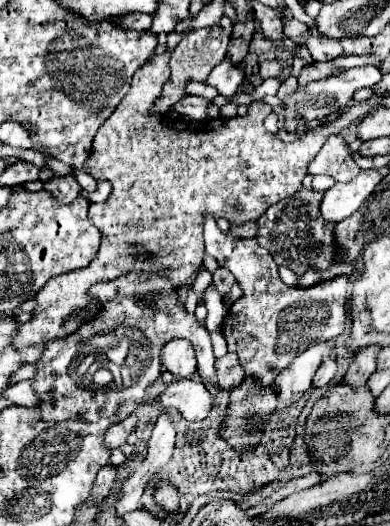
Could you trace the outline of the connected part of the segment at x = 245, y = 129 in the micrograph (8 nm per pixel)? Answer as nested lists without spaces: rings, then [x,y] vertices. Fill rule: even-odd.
[[[173,31],[167,35],[167,51],[161,55],[155,55],[151,61],[147,61],[133,77],[129,93],[121,99],[121,105],[113,111],[113,115],[101,125],[101,129],[95,135],[92,143],[93,155],[89,161],[85,161],[85,171],[95,177],[97,181],[109,181],[113,191],[107,201],[103,203],[91,203],[89,207],[89,221],[101,231],[101,249],[97,253],[97,259],[79,271],[65,273],[61,277],[53,277],[41,293],[37,293],[35,301],[37,307],[33,309],[33,317],[29,323],[23,323],[21,329],[17,329],[17,349],[21,349],[21,365],[35,363],[41,357],[43,345],[51,339],[65,337],[73,333],[73,329],[79,329],[83,323],[87,323],[99,309],[95,301],[89,301],[87,289],[95,283],[113,281],[131,269],[137,271],[155,271],[159,275],[167,275],[177,289],[183,285],[191,285],[195,275],[199,273],[199,267],[203,263],[205,245],[203,245],[203,217],[211,213],[215,219],[227,217],[229,223],[241,225],[245,221],[259,219],[267,207],[281,201],[283,197],[289,197],[301,189],[301,181],[307,175],[307,165],[313,161],[313,157],[321,151],[323,143],[329,135],[339,133],[341,129],[349,127],[351,123],[365,117],[373,105],[371,103],[355,103],[351,101],[343,115],[329,123],[315,127],[305,137],[293,143],[285,143],[273,133],[269,133],[263,127],[263,119],[273,111],[263,101],[253,101],[249,105],[247,115],[233,117],[233,119],[205,119],[201,123],[193,121],[179,121],[165,115],[149,115],[149,109],[153,101],[161,95],[161,89],[165,81],[169,79],[169,57],[173,49],[179,45],[181,33]]]

